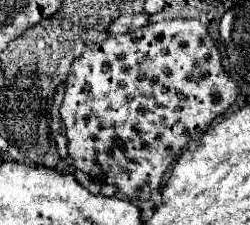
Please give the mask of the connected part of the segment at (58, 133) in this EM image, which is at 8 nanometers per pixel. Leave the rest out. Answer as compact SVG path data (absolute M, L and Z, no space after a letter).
M59 87L59 93L57 93L57 99L53 103L53 109L51 109L51 135L57 143L57 149L59 149L59 155L65 159L67 157L67 137L65 137L65 129L63 129L63 121L61 121L61 115L59 115L59 103L63 99L63 91Z

